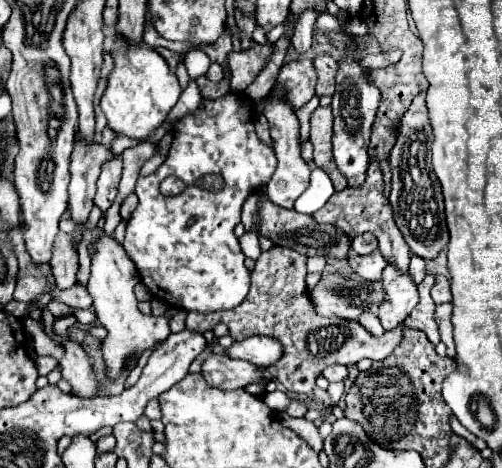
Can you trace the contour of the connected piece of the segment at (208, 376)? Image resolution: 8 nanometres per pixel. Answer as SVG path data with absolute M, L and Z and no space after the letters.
M208 355L208 359L202 363L200 373L208 381L208 385L220 387L224 391L244 387L246 383L258 381L262 377L260 367L246 361L230 359L226 355Z

